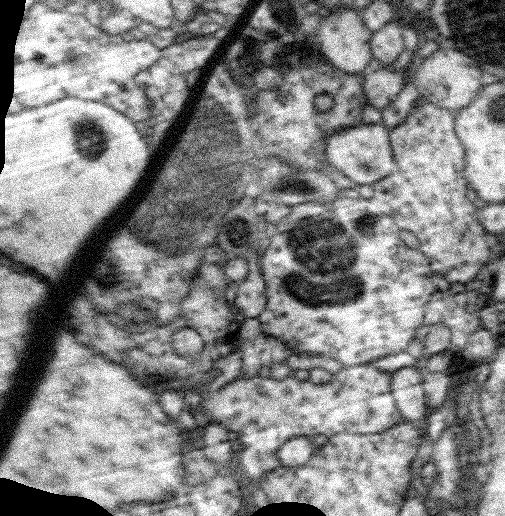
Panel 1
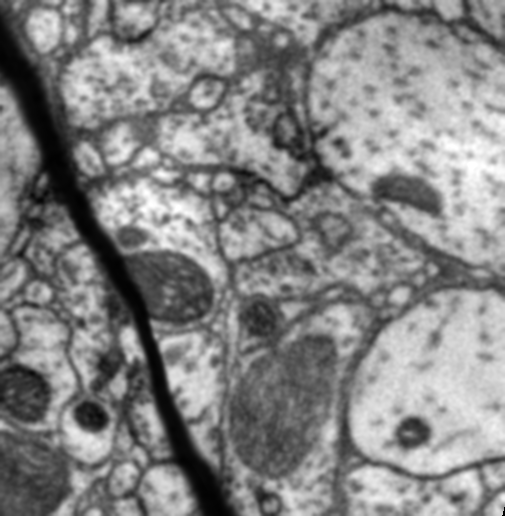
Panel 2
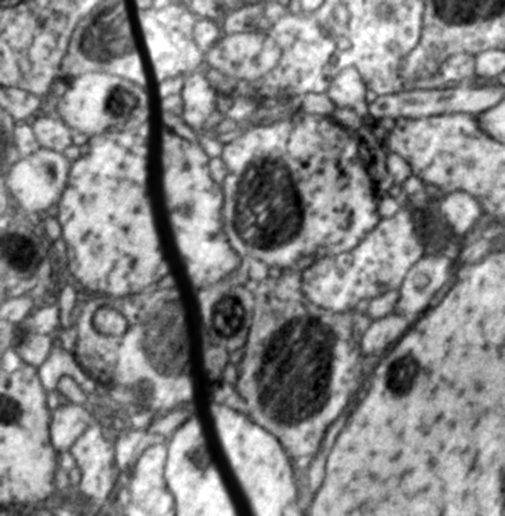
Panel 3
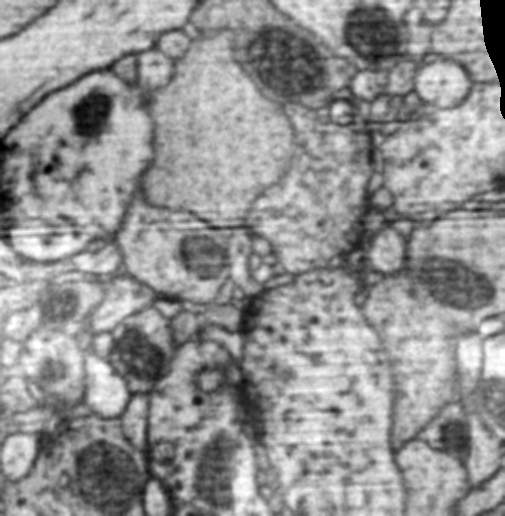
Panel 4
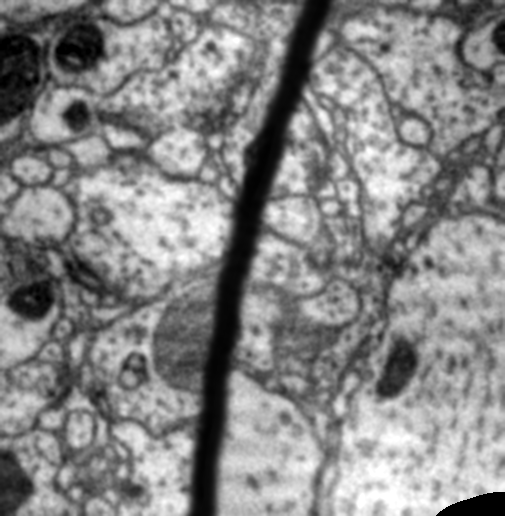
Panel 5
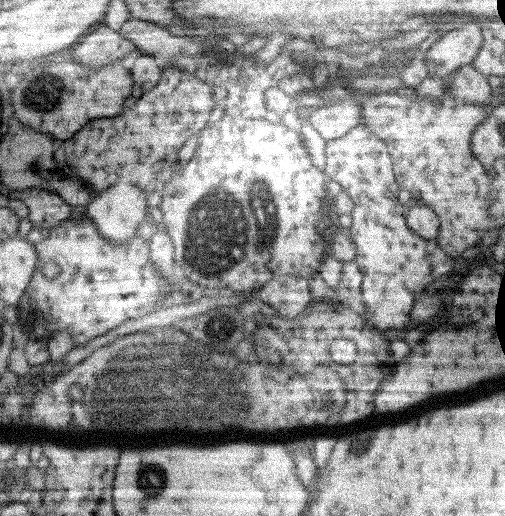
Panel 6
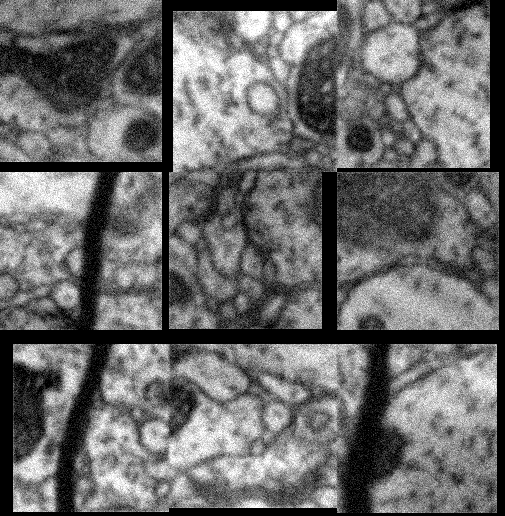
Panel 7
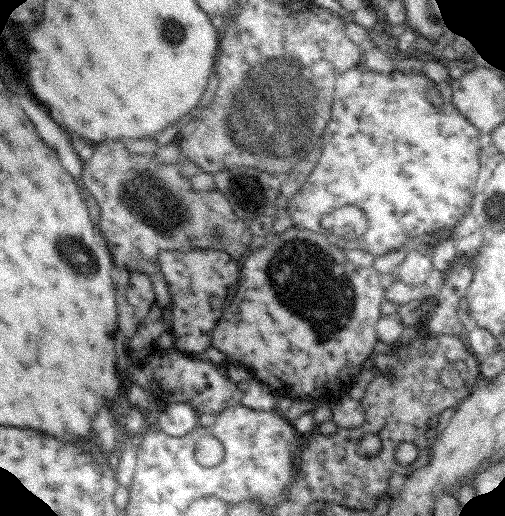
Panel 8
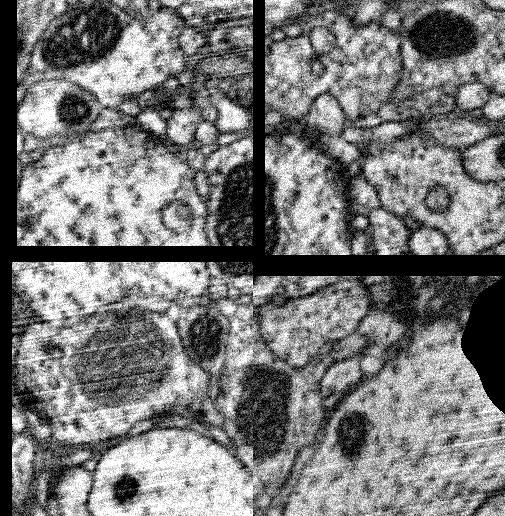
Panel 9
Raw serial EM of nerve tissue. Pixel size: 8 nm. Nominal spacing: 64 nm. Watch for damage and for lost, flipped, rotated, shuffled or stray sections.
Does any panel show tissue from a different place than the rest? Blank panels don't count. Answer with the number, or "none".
4

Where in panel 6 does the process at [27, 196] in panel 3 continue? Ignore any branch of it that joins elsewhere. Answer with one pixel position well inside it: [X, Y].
[2, 270]

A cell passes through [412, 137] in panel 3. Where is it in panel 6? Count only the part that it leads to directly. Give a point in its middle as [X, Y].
[428, 143]

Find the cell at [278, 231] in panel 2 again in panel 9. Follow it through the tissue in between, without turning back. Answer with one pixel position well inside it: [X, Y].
[293, 332]

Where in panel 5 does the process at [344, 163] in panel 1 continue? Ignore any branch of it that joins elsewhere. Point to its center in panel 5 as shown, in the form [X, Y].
[179, 152]

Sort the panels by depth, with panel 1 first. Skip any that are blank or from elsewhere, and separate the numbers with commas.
1, 6, 5, 2, 7, 8, 9, 3

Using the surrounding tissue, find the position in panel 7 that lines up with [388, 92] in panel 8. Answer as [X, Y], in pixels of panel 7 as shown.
[440, 130]

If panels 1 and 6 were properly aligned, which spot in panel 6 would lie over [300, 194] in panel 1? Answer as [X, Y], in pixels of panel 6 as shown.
[170, 270]

